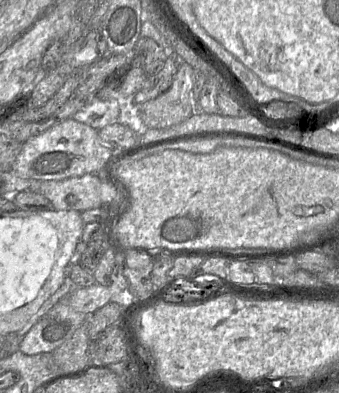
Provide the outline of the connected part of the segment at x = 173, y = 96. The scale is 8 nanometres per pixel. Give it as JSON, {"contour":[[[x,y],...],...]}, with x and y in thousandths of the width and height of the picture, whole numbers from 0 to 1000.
{"contour":[[[534,158],[501,224],[413,267],[425,316],[448,328],[484,328],[528,316],[566,293],[560,234],[572,216],[572,176]]]}

